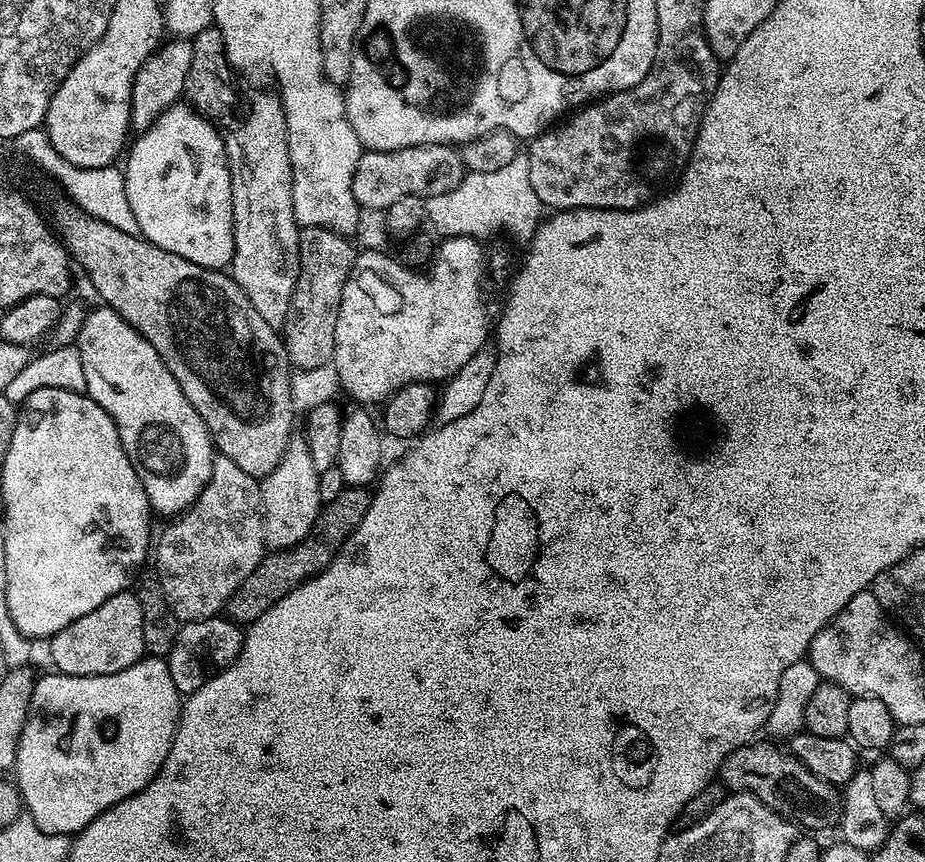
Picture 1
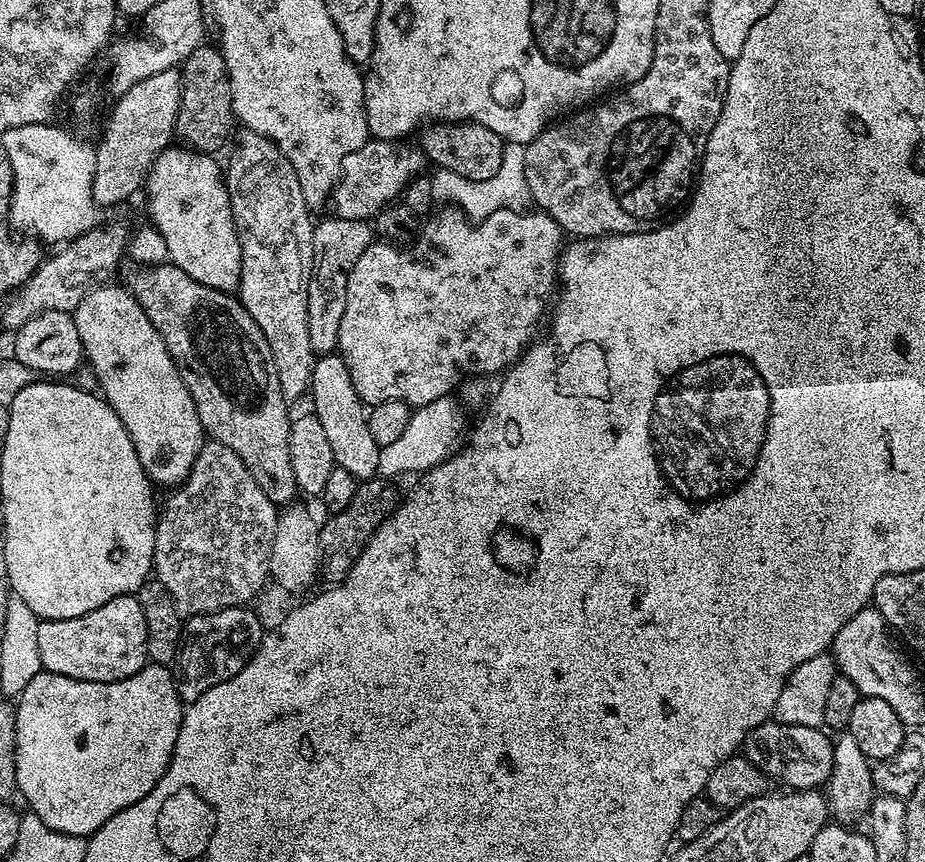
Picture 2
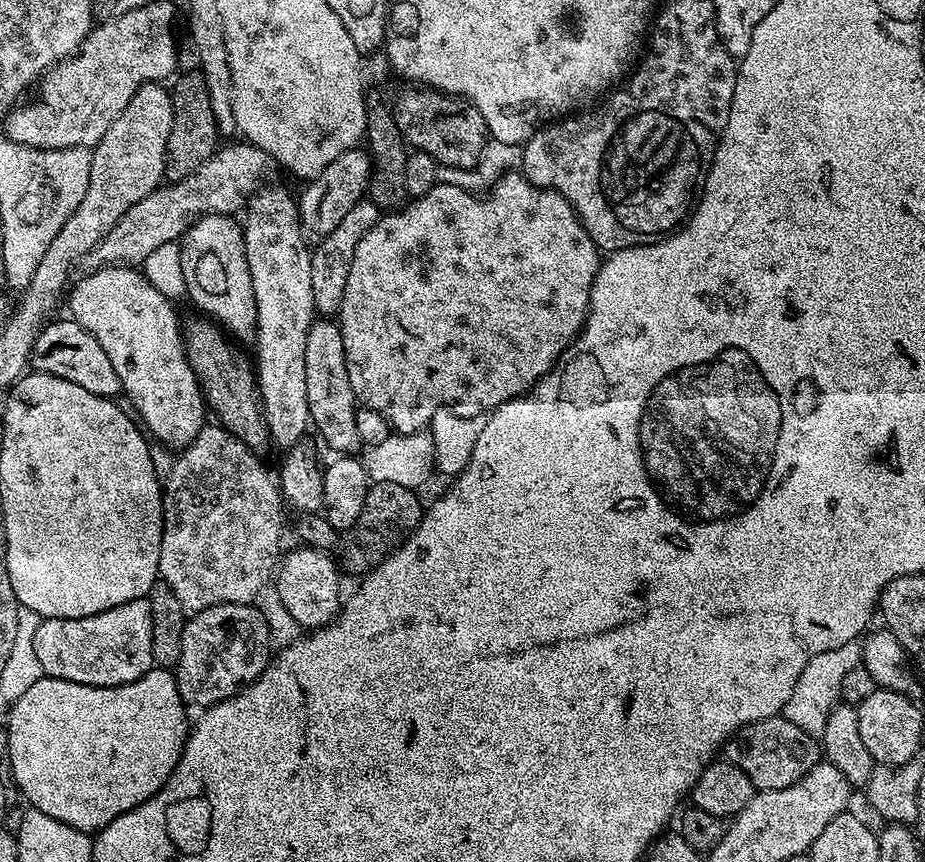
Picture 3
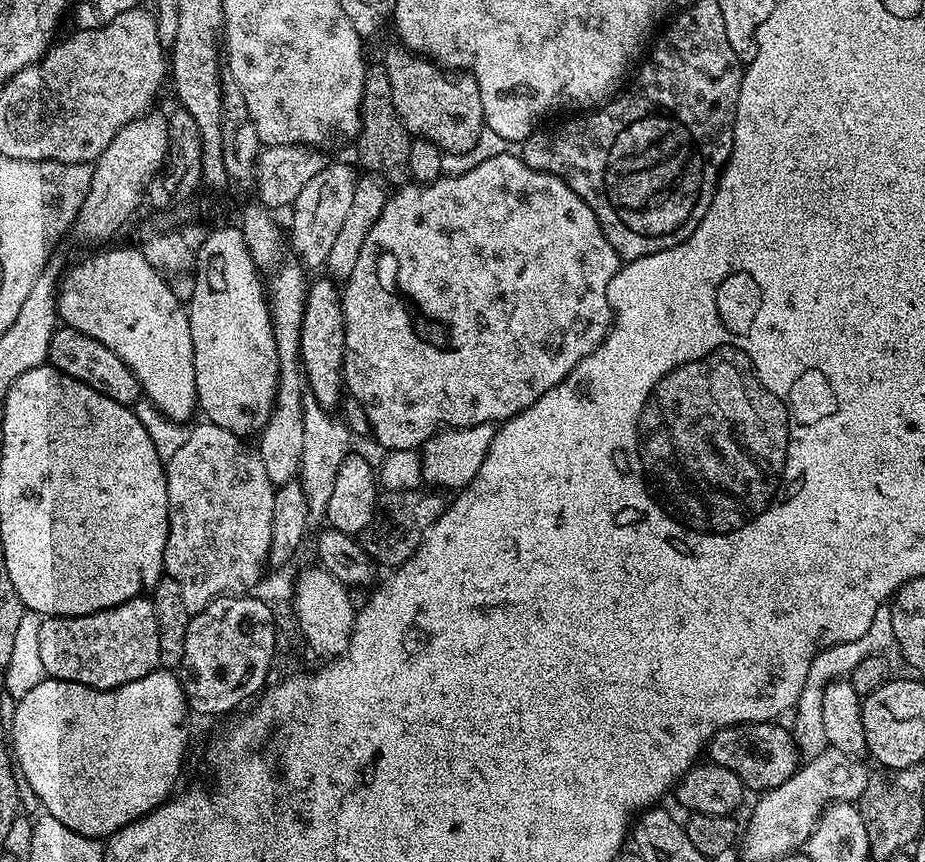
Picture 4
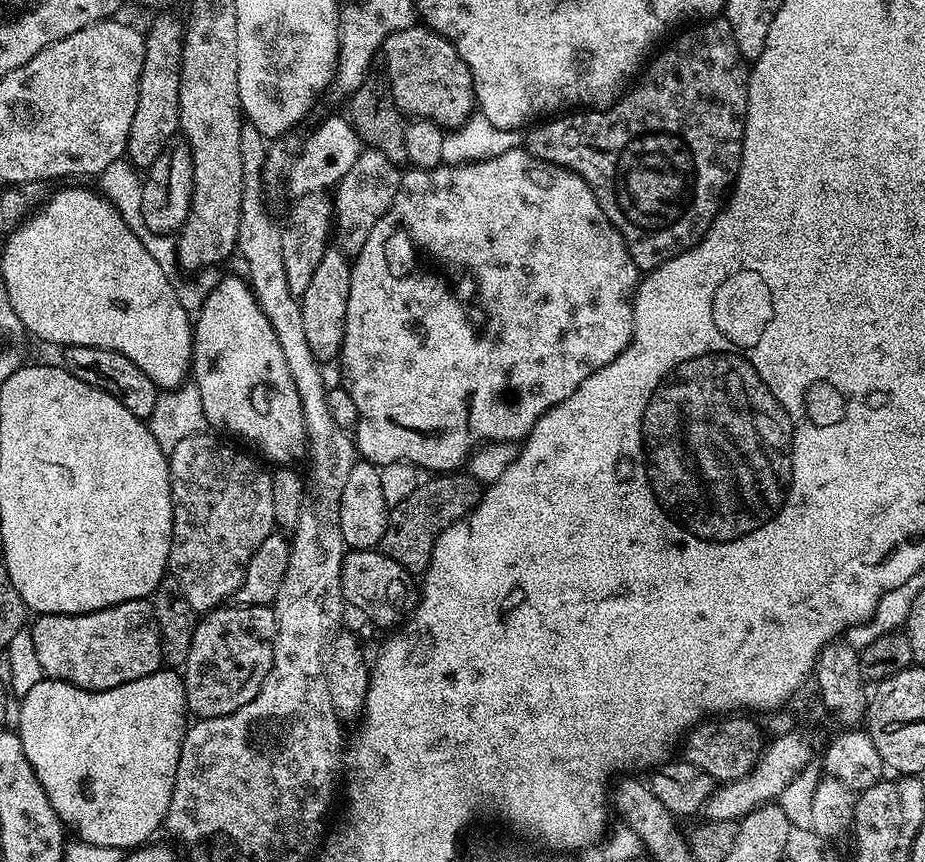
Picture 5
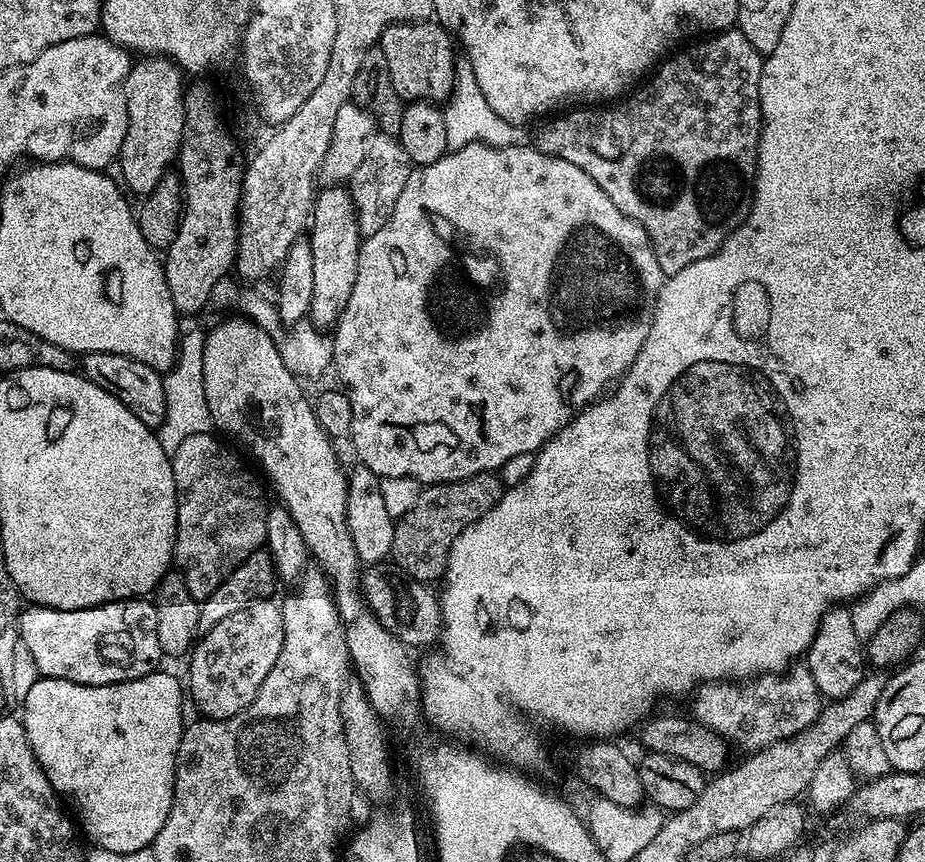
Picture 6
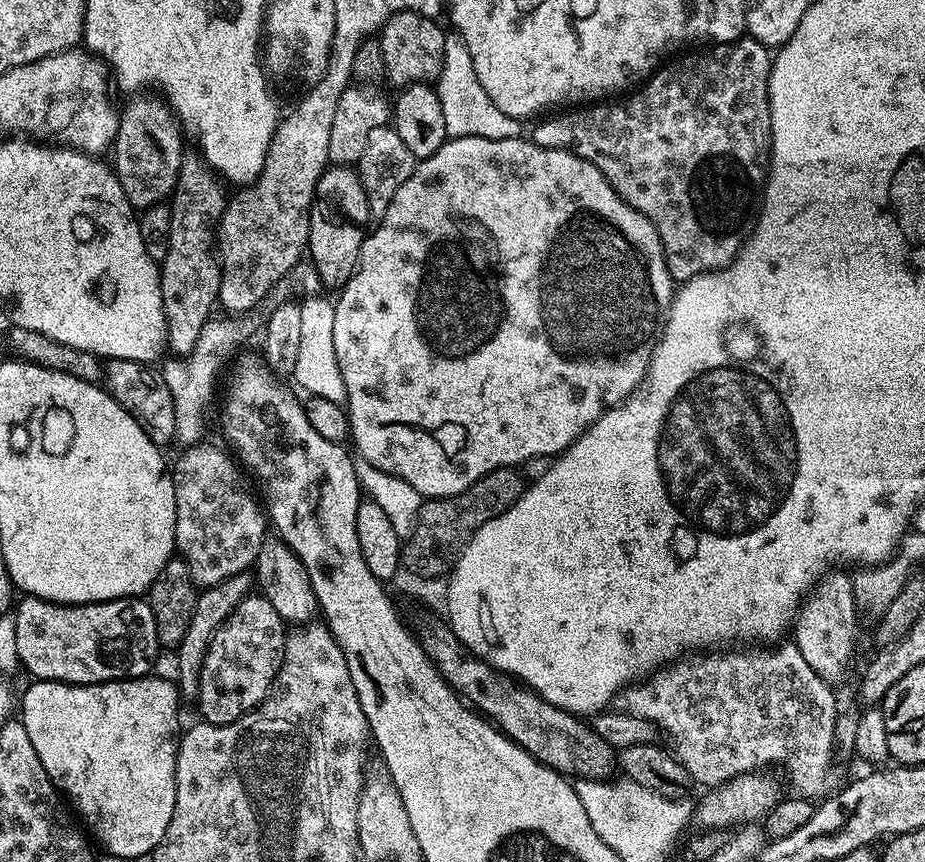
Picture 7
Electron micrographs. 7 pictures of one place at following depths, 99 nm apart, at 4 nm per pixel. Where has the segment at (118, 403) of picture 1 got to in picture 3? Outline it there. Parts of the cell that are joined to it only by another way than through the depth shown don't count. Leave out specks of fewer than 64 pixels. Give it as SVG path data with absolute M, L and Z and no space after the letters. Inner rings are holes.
M109 266L98 268L87 273L85 280L76 284L72 292L71 319L91 334L106 350L114 374L118 374L123 395L129 396L131 407L140 415L139 423L150 433L151 439L159 442L169 450L183 450L206 423L206 405L204 393L200 390L194 370L188 365L188 355L184 352L182 320L176 317L172 309L173 301L163 296L154 288L142 271L132 266Z

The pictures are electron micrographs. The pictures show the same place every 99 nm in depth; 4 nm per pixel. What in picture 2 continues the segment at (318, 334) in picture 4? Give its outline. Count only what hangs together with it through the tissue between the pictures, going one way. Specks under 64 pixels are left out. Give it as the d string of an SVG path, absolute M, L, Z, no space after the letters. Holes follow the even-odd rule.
M339 354L317 355L316 365L312 368L311 396L311 411L318 422L322 422L322 430L326 430L330 450L334 450L335 467L349 472L357 482L372 479L380 471L378 458L381 447L370 434L366 405L360 399L358 390L354 390L350 370L346 370L346 362Z

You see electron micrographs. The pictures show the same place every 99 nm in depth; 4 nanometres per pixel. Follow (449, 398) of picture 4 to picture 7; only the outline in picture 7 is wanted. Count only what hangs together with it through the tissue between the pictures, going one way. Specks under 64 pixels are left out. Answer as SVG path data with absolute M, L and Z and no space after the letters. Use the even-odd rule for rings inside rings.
M520 136L502 138L484 137L454 137L444 141L444 144L434 154L419 161L416 168L398 186L398 194L390 202L388 209L379 217L380 225L369 231L364 237L364 245L360 251L360 262L356 266L356 272L339 289L340 297L335 297L334 303L334 354L338 358L338 370L342 370L342 382L346 382L346 398L348 403L346 411L350 427L351 441L356 442L356 448L360 451L359 457L370 462L383 472L391 472L394 476L401 476L422 498L439 498L442 496L457 496L465 492L474 482L478 482L487 472L493 472L499 468L524 466L530 458L536 455L550 455L559 457L585 432L587 428L596 423L601 412L607 412L609 408L615 408L623 404L624 399L636 389L648 375L648 367L652 361L652 355L656 349L656 343L662 335L662 325L665 323L666 314L672 309L674 297L674 281L664 257L664 247L660 241L658 230L647 220L634 206L630 206L612 189L610 182L590 162L578 158L572 152L565 152L562 148L543 148L538 146L531 138Z

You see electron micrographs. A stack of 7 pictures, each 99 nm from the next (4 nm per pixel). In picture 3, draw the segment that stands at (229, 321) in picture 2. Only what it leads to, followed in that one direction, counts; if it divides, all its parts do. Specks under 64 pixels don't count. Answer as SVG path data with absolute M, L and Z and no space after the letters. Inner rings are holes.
M211 319L192 320L183 325L184 352L188 355L188 365L194 370L197 380L200 381L200 390L204 393L205 405L210 409L220 427L225 428L230 434L234 434L239 440L244 441L249 448L260 450L263 444L269 443L268 427L264 421L264 405L261 403L258 372L253 361L248 360L223 336L225 333Z

